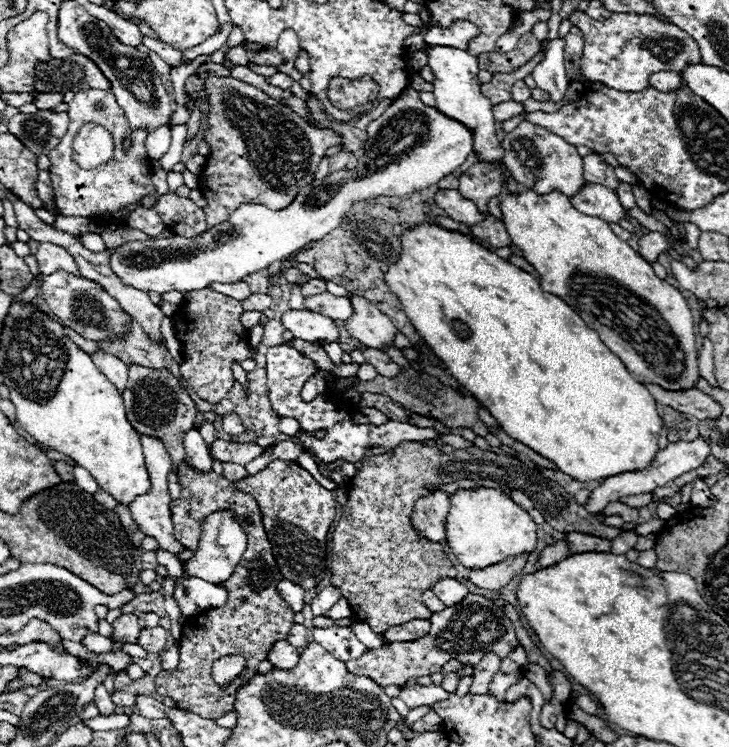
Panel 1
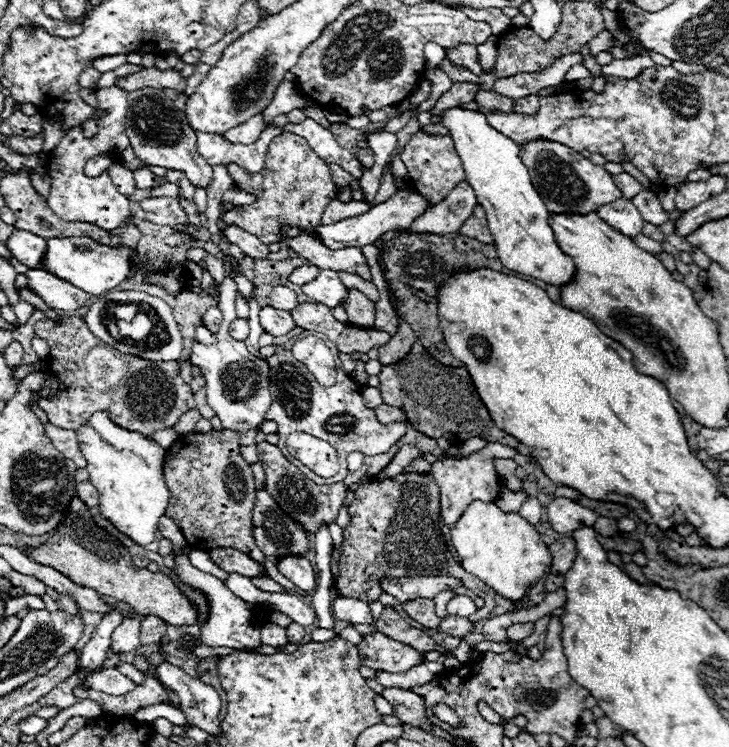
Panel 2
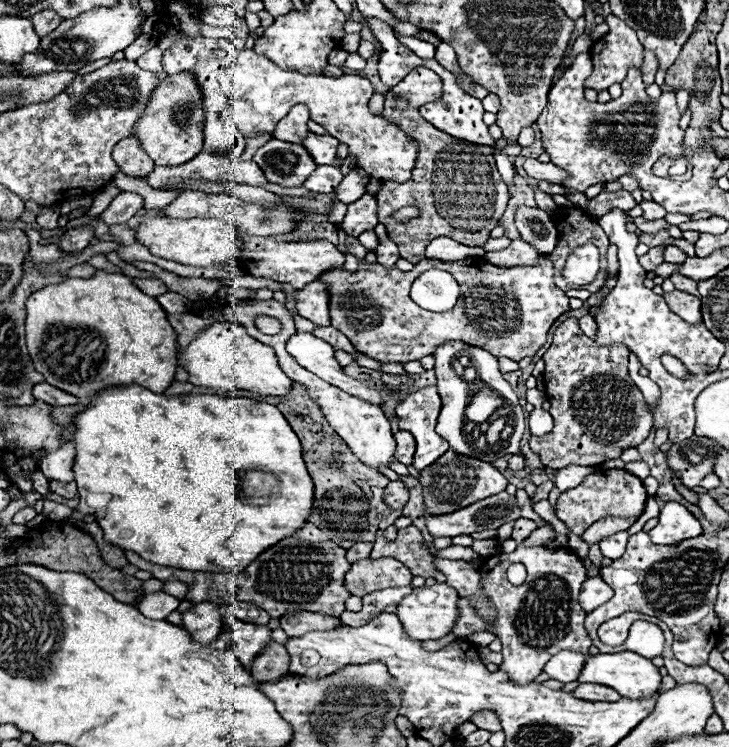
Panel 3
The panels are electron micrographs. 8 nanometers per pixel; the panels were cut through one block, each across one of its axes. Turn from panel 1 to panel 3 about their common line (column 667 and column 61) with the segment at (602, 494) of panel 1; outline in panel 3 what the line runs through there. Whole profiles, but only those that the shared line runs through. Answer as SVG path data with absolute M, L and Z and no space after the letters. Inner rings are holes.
M66 442L56 452L46 456L46 460L40 462L40 470L44 472L44 476L48 480L56 480L56 482L64 482L64 484L74 480L72 466L74 466L74 444L70 444L70 442Z

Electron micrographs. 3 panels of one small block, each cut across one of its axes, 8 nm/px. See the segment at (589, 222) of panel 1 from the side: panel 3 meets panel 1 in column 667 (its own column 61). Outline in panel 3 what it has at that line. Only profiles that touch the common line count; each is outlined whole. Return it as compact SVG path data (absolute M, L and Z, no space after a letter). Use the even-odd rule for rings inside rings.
M96 270L92 278L68 278L60 284L50 284L26 300L26 344L28 356L44 380L78 398L88 398L106 386L140 384L152 392L164 392L178 368L176 332L166 320L166 312L156 298L144 294L130 276L118 272Z

